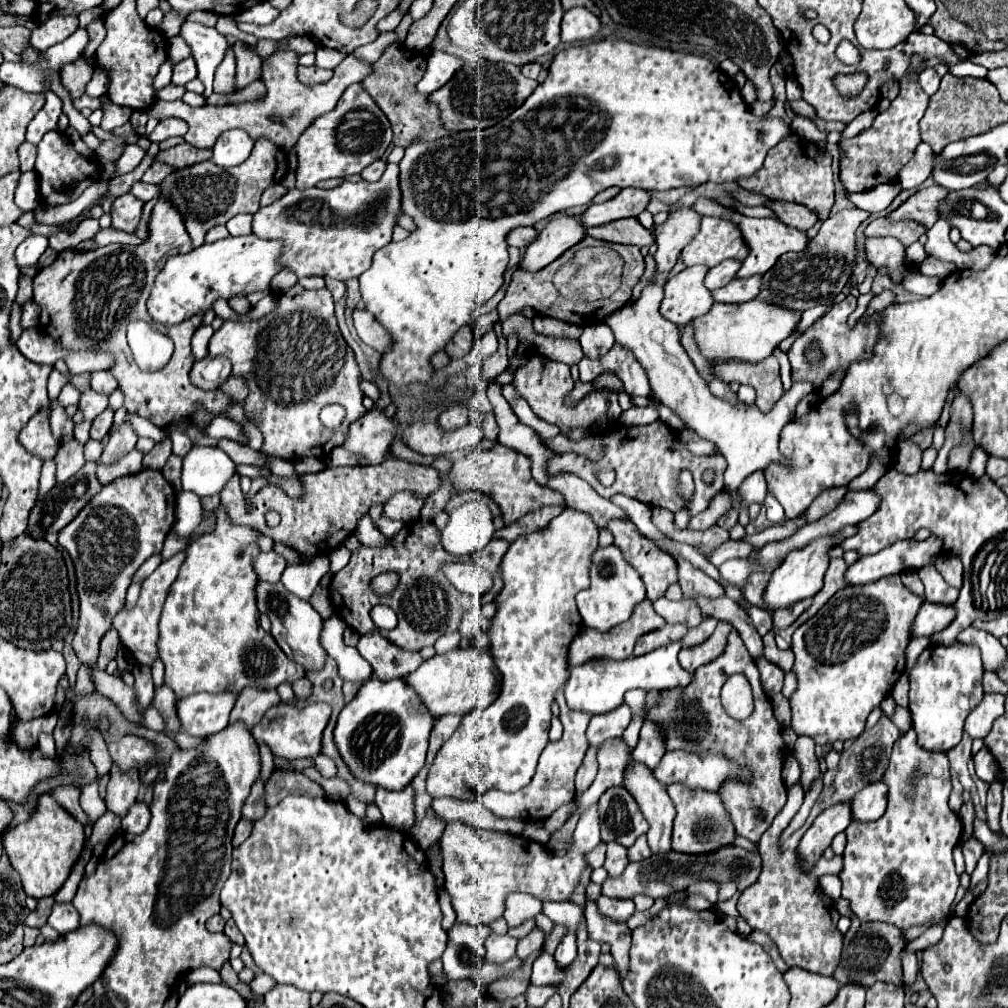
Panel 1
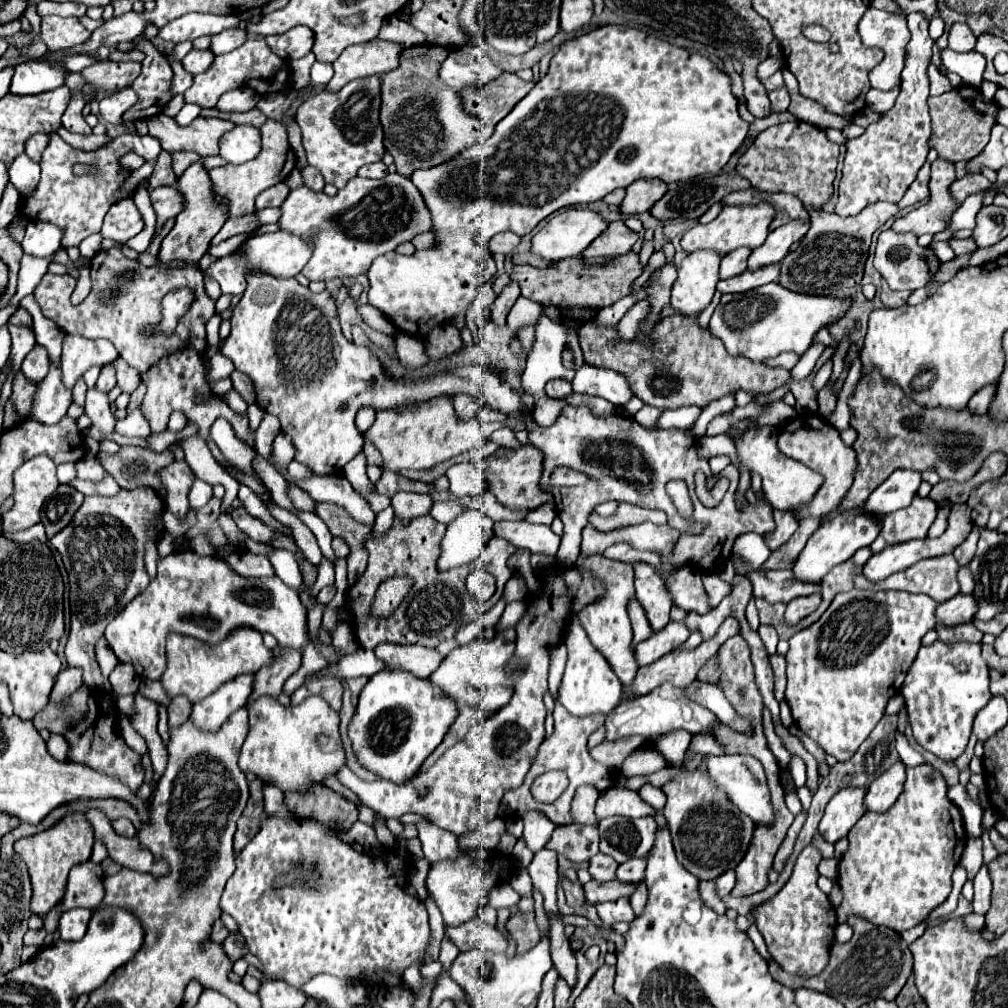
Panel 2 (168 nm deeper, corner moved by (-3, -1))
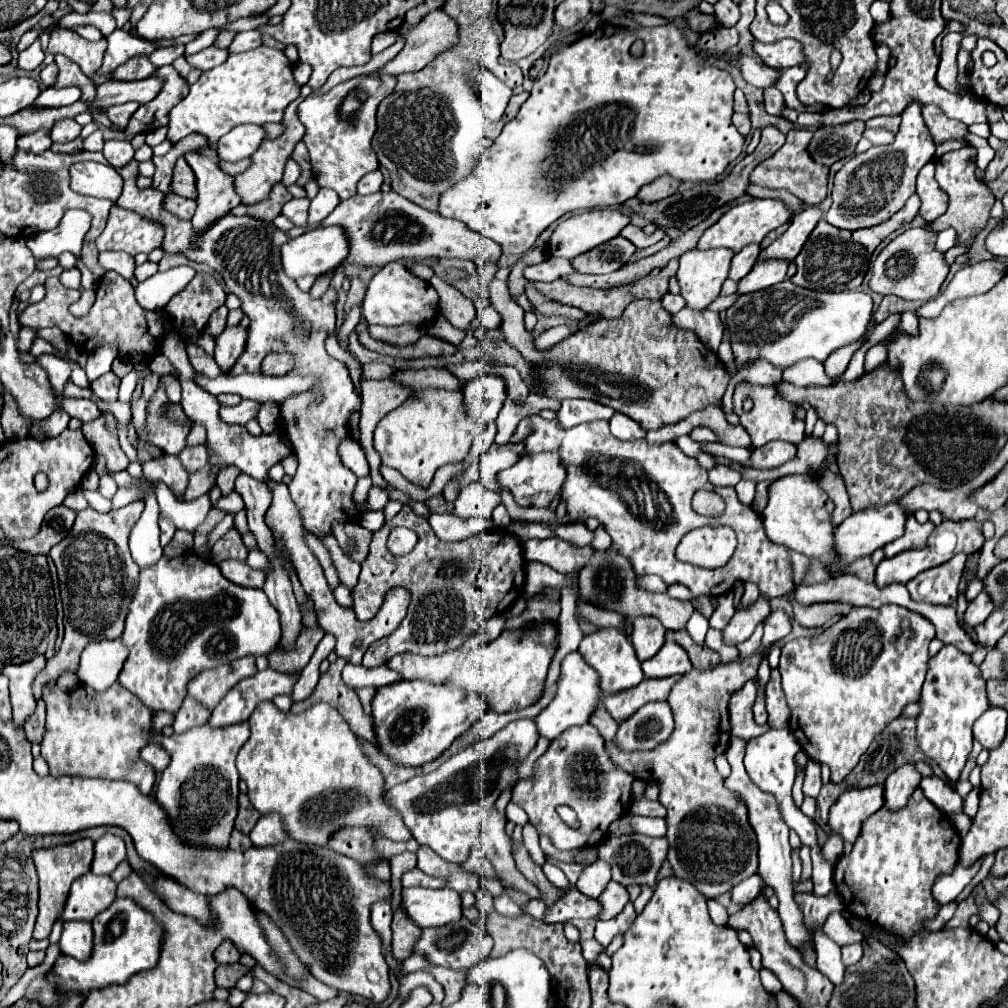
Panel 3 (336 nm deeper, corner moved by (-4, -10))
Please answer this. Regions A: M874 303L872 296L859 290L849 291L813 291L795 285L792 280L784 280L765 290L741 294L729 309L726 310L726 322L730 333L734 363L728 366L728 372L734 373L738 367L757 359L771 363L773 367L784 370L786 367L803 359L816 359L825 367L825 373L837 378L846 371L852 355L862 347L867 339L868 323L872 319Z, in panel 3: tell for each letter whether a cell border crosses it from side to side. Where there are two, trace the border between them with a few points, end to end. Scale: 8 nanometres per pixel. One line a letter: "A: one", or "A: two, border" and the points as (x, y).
A: two, border (866, 335), (854, 342), (840, 346), (825, 359), (824, 363)

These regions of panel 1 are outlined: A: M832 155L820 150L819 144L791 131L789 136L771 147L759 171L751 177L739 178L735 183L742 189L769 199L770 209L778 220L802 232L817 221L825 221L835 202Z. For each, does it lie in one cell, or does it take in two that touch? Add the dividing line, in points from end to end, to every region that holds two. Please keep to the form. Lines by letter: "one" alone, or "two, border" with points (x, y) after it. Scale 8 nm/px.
A: two, border (770, 201), (785, 200), (798, 202), (811, 210), (818, 220)

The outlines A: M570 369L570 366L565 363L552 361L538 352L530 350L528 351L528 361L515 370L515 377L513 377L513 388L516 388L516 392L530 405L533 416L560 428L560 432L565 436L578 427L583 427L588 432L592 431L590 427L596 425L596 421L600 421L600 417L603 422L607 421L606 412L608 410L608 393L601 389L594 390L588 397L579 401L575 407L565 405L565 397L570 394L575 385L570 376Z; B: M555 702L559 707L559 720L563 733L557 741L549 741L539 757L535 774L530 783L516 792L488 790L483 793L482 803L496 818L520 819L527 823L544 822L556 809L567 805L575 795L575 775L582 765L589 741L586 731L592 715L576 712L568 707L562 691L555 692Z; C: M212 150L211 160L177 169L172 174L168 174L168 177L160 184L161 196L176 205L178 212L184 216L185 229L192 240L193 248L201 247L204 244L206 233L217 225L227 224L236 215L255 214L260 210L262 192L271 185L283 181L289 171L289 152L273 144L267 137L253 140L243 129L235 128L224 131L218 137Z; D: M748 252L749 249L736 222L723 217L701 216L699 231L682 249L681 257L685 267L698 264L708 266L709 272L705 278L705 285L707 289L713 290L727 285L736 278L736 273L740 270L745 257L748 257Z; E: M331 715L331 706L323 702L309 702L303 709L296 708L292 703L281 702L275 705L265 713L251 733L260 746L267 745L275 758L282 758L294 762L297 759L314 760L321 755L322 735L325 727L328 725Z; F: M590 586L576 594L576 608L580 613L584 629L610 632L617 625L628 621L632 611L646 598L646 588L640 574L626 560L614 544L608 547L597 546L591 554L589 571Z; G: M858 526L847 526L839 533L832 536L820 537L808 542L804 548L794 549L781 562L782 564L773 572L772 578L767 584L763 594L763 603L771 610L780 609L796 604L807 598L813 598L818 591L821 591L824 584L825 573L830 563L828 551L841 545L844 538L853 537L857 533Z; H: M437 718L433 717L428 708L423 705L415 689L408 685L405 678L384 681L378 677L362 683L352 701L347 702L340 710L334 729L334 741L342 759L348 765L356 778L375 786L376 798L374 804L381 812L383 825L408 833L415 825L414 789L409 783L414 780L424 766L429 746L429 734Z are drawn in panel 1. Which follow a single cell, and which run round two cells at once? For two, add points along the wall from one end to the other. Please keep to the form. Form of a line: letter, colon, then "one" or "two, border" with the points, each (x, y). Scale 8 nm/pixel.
A: one
B: one
C: two, border (255, 140), (250, 154), (239, 164), (219, 166), (210, 160)
D: two, border (742, 262), (739, 259), (728, 258), (709, 268)
E: one
F: one
G: one
H: two, border (408, 786), (406, 785), (400, 790), (390, 790), (383, 786), (375, 787)

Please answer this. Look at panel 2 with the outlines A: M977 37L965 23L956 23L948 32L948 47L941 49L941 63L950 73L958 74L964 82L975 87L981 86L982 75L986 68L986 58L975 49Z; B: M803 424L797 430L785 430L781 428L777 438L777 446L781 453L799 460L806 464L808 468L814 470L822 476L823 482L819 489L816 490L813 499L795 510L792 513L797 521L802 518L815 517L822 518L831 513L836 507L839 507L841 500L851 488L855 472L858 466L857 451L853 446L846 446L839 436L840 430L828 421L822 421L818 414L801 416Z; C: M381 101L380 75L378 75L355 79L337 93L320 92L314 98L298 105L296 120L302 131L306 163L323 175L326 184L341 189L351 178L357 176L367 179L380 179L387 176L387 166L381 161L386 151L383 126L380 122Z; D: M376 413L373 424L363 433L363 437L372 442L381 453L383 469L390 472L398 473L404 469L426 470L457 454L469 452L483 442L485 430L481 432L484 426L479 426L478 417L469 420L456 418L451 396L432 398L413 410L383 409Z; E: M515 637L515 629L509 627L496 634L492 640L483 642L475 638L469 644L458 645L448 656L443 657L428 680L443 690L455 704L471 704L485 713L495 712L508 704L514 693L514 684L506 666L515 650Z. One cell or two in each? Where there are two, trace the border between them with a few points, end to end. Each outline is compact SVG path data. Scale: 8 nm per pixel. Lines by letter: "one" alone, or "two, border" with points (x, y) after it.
A: two, border (947, 47), (958, 52), (973, 50)
B: one
C: two, border (380, 161), (366, 163), (356, 172), (357, 175)
D: one
E: one

